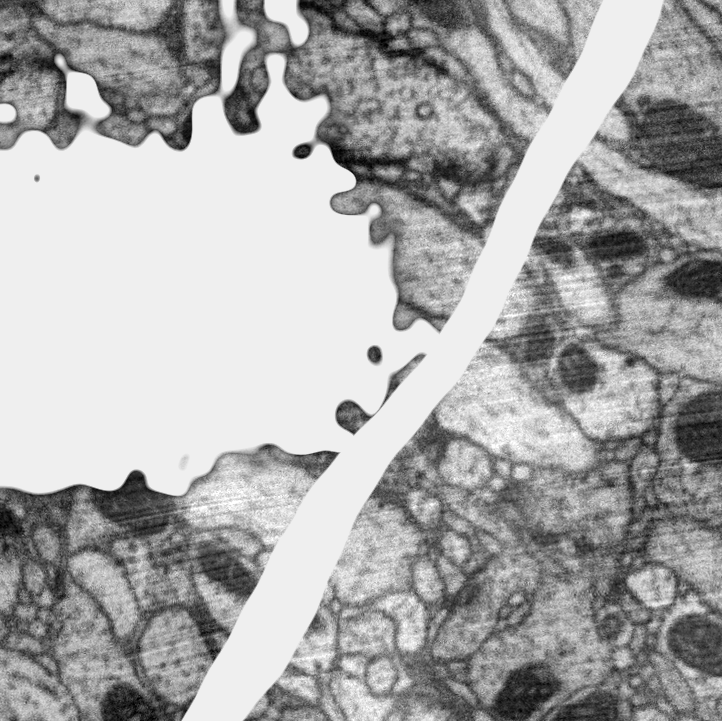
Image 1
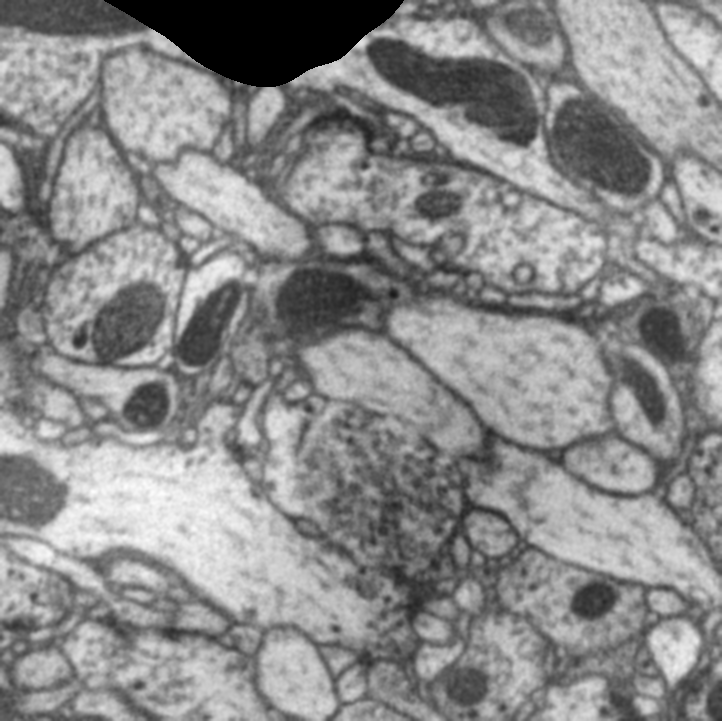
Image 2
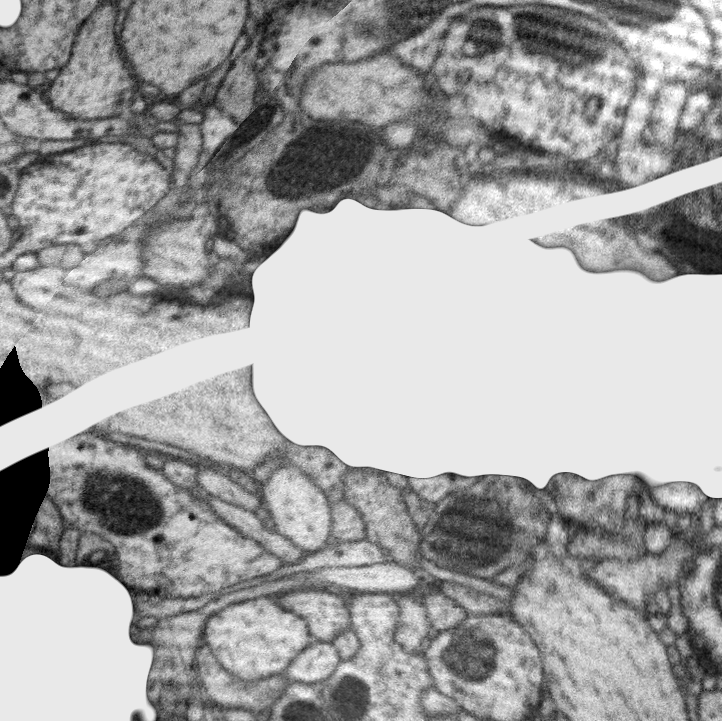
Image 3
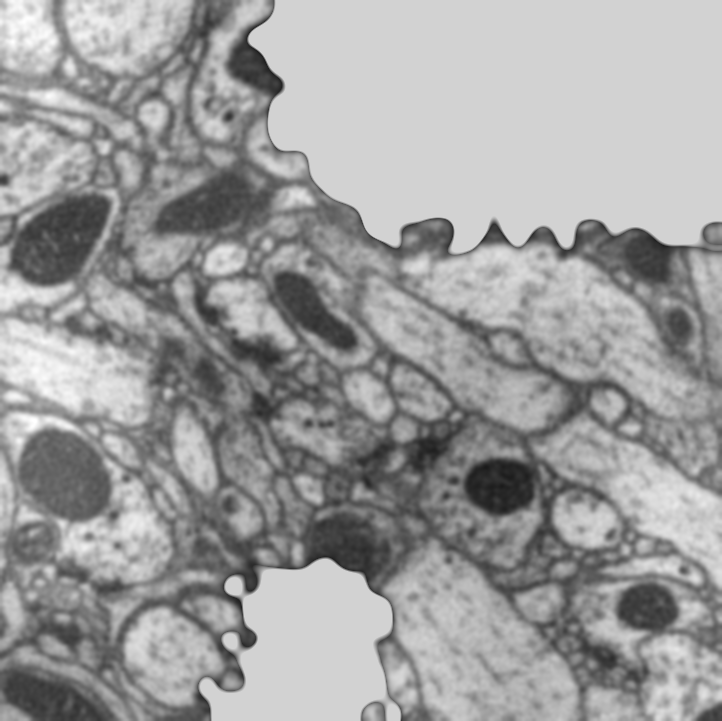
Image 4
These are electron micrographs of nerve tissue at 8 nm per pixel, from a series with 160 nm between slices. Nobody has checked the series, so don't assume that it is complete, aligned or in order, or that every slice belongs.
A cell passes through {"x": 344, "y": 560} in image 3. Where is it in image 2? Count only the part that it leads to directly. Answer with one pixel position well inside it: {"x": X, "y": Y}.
{"x": 350, "y": 687}

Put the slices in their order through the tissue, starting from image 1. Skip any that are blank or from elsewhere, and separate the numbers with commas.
1, 2, 3, 4

